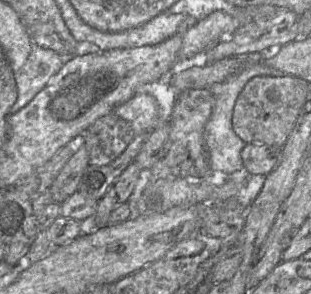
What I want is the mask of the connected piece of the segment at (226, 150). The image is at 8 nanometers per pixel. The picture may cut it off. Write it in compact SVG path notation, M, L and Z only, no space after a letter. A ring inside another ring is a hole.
M258 61L250 64L229 79L220 83L215 83L208 88L214 97L214 106L211 116L205 126L204 137L212 171L232 173L243 167L241 151L246 143L233 130L232 114L236 99L245 84L255 76L281 77L284 75L286 74L266 66L262 61Z

